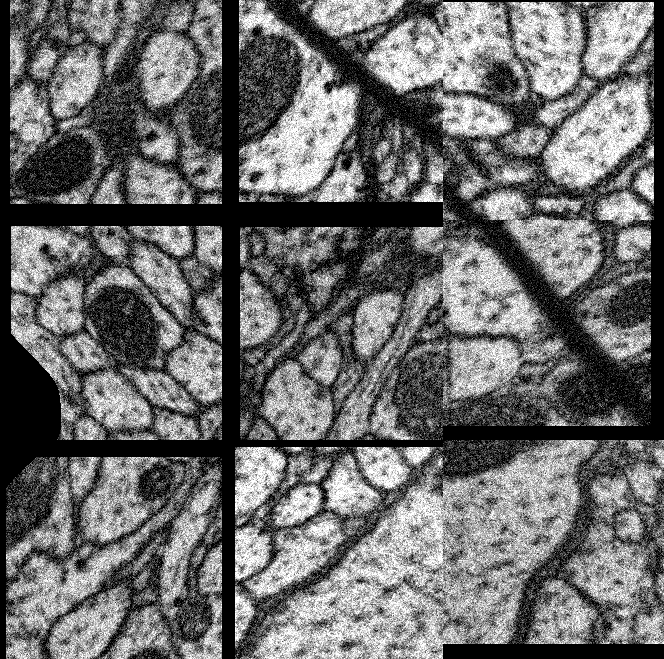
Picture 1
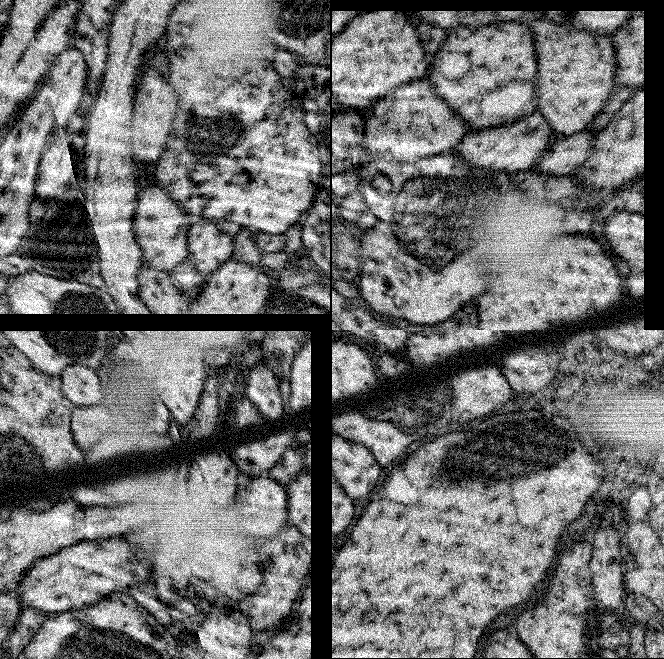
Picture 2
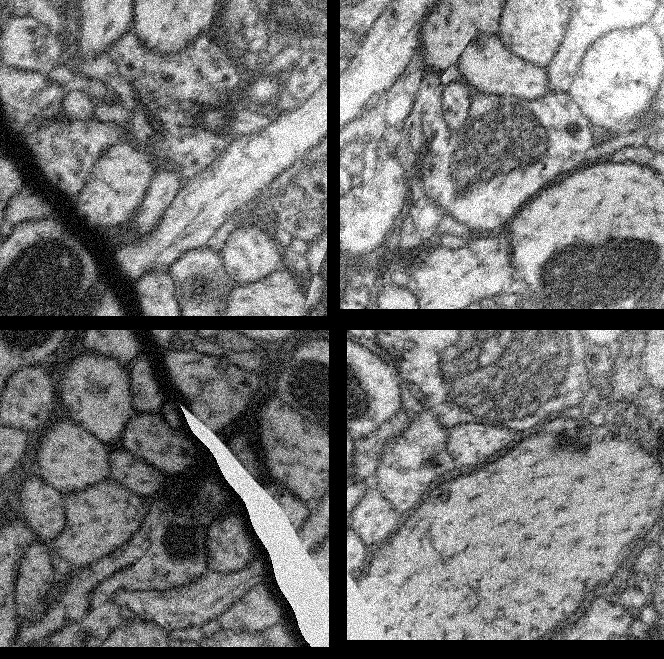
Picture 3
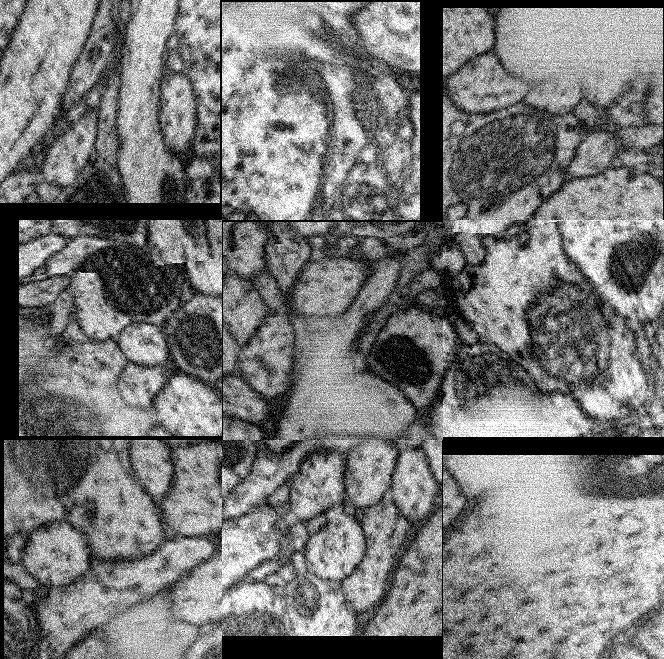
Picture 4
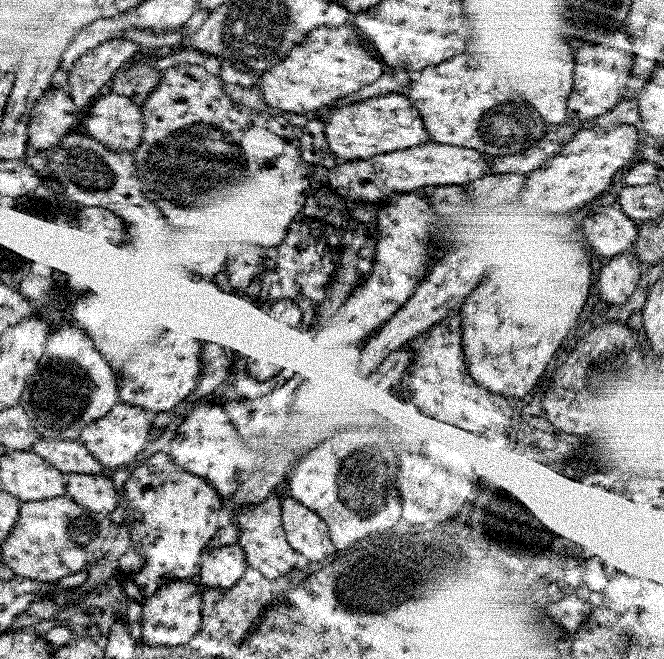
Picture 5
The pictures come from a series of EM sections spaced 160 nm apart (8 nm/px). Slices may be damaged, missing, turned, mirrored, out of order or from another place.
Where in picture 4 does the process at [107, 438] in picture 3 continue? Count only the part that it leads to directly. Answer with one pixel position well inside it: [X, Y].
[208, 340]

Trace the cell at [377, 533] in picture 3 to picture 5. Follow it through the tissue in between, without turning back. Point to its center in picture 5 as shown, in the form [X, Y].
[306, 533]

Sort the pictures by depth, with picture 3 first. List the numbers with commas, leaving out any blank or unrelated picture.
3, 4, 2, 1, 5

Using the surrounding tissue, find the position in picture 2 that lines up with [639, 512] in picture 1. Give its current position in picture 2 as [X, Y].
[586, 572]

